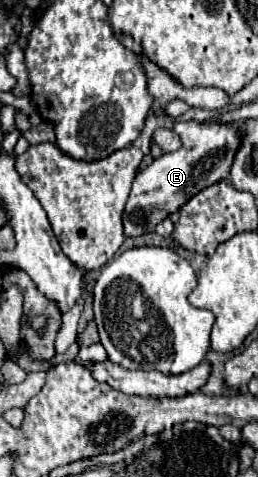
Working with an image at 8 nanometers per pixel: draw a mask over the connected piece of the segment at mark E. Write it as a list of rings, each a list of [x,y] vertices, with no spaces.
[[[173,119],[173,127],[175,127],[175,133],[181,137],[183,147],[175,153],[163,153],[149,167],[141,169],[135,175],[133,187],[123,211],[125,237],[141,237],[155,231],[155,225],[159,225],[169,215],[179,213],[179,209],[191,197],[195,197],[195,193],[203,191],[209,185],[215,185],[217,181],[229,175],[233,155],[237,153],[241,143],[241,137],[235,133],[235,125],[199,123],[199,121],[181,123]]]

